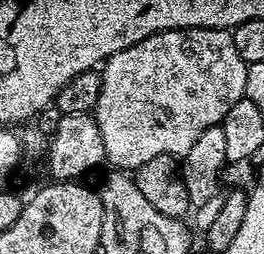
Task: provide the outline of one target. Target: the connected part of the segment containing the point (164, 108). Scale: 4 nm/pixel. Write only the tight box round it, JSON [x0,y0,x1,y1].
[92,29,246,171]

